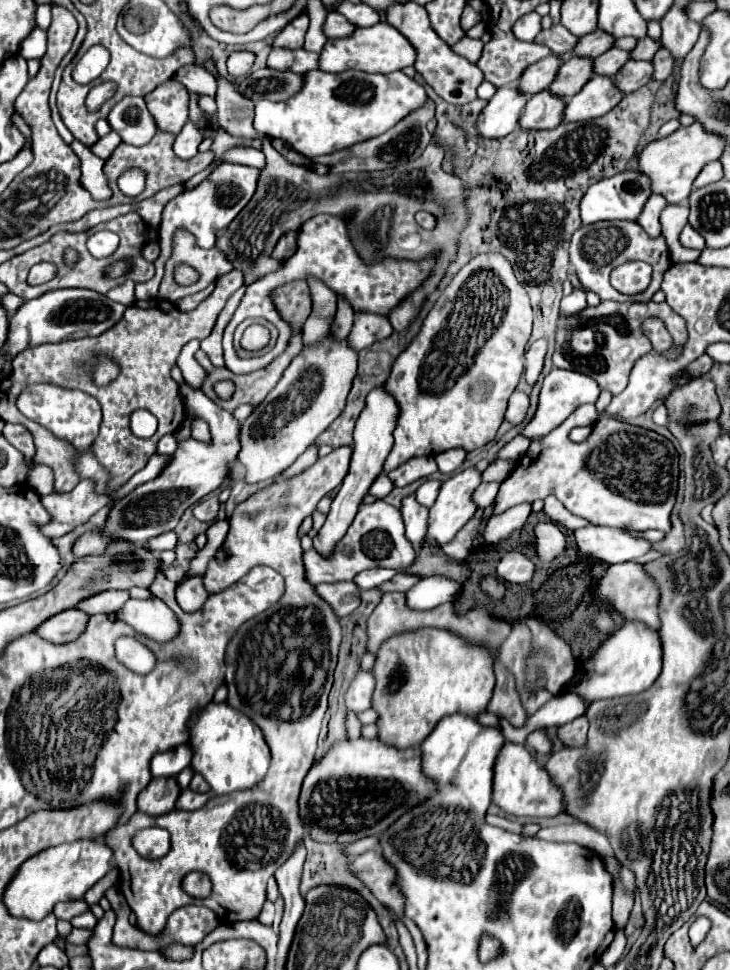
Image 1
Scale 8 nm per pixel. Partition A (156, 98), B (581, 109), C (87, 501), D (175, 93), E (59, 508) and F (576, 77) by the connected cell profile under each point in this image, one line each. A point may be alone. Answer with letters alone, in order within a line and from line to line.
A D
B
C E
F

